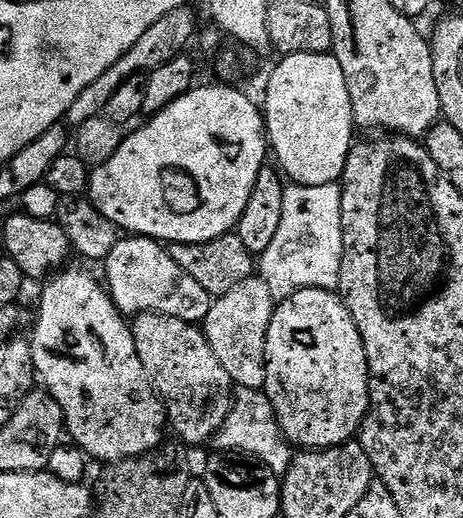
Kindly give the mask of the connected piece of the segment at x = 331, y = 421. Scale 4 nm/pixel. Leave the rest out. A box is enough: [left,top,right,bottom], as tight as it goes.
[263,289,369,449]

